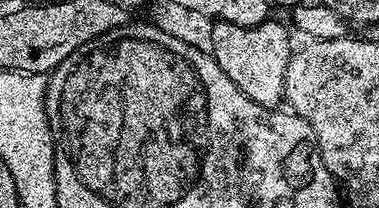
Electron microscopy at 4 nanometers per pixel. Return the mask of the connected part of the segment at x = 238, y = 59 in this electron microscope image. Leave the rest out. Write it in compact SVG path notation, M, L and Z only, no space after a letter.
M268 18L256 28L246 28L230 24L220 19L211 28L211 45L209 51L214 56L217 66L229 74L229 78L253 102L266 108L275 108L283 100L285 86L285 70L291 61L293 45L291 36L283 24L274 18Z

